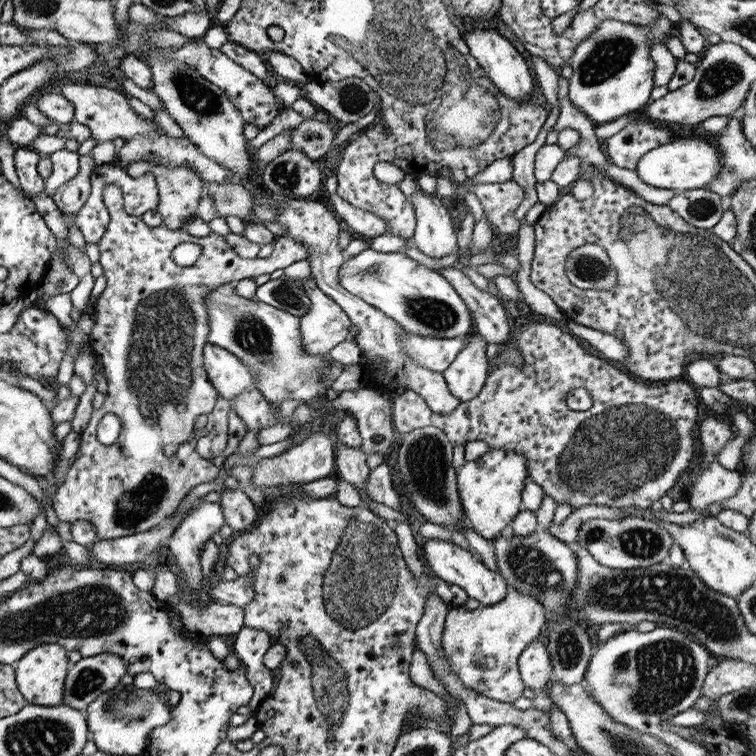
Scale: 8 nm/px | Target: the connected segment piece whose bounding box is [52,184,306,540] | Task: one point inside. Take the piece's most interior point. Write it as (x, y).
(150, 326)

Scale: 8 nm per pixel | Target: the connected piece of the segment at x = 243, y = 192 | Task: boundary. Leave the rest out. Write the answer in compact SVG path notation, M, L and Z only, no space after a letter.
M209 181L209 183L205 184L204 192L207 196L211 196L211 198L215 199L215 216L222 218L224 220L225 216L235 216L235 218L239 218L242 222L248 220L249 212L252 212L253 199L247 193L247 186L243 183L229 183L229 181L225 181L225 183L217 183L215 181Z

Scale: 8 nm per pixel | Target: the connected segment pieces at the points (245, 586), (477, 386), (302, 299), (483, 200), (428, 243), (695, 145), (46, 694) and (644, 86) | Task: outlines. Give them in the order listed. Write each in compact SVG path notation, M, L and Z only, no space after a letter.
M249 555L247 557L247 575L238 576L234 580L220 581L212 584L204 596L208 596L213 601L241 608L247 606L253 600L253 574L255 568L259 566L259 562L257 555Z
M468 335L466 342L442 375L448 391L459 402L475 398L485 382L487 374L486 342L477 335Z
M284 275L274 280L268 279L257 286L254 298L285 310L287 314L293 314L297 318L303 316L310 306L309 297L305 294L302 284Z
M512 178L495 184L465 185L458 200L462 201L462 194L468 192L479 200L483 215L490 223L495 237L518 230L519 222L514 213L525 197L525 191Z
M420 187L408 198L415 215L413 242L429 258L443 258L455 253L452 218L439 197L425 193Z
M683 137L675 138L647 151L639 157L632 171L647 186L678 192L705 188L705 185L709 185L709 181L713 181L713 177L717 177L721 162L721 152L717 150L717 146L695 137Z
M43 642L28 650L13 666L17 690L27 704L43 707L64 705L62 688L69 666L63 646Z
M658 15L648 28L644 26L634 26L627 22L617 20L604 20L596 24L595 31L585 37L573 51L571 55L571 74L568 79L567 96L569 102L577 107L594 125L603 124L615 120L622 114L628 114L637 110L650 101L650 92L654 85L653 79L653 59L649 57L649 46L653 42L665 43L671 35L671 22L662 15Z

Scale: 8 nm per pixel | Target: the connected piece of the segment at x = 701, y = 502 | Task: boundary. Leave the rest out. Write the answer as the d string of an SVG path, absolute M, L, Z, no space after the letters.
M717 459L709 462L688 488L688 506L704 511L712 503L731 499L739 492L740 479L741 473L726 470Z

